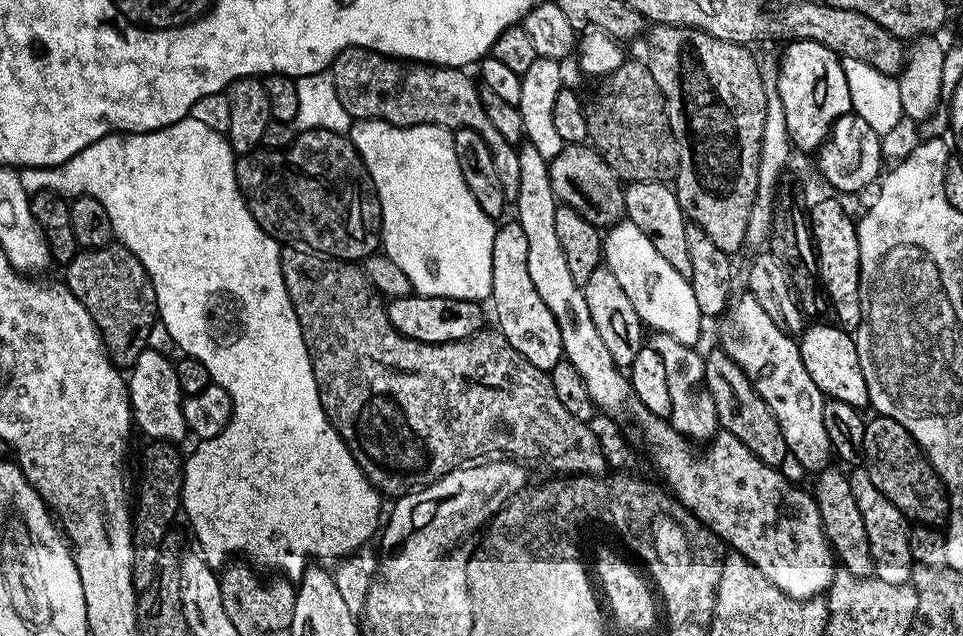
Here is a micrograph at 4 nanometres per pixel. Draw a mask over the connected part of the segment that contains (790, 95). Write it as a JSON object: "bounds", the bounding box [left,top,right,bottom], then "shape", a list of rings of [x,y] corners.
{"bounds":[774,40,852,153],"shape":[[[794,40],[783,45],[784,53],[778,63],[778,75],[774,81],[774,90],[780,96],[782,110],[786,114],[788,138],[793,149],[801,148],[804,152],[815,153],[829,139],[836,120],[852,112],[850,86],[846,82],[846,74],[840,65],[841,57],[830,51],[822,42],[813,40]]]}

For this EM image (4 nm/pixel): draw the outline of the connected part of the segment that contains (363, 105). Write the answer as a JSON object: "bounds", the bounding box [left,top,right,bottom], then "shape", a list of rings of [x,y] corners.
{"bounds":[330,48,520,201],"shape":[[[347,48],[332,59],[330,71],[334,78],[334,90],[338,90],[338,99],[346,114],[353,121],[358,120],[384,120],[387,124],[393,124],[399,128],[413,128],[423,124],[433,124],[439,128],[455,130],[469,128],[478,134],[490,146],[490,154],[494,154],[494,166],[498,170],[498,178],[502,182],[502,190],[506,190],[506,198],[515,201],[519,192],[519,167],[520,153],[517,145],[506,142],[502,133],[490,123],[490,118],[484,109],[484,103],[480,97],[480,88],[477,81],[472,80],[469,74],[462,68],[443,68],[440,64],[422,64],[411,60],[398,60],[390,56],[384,56],[381,52],[371,52],[368,48]]]}

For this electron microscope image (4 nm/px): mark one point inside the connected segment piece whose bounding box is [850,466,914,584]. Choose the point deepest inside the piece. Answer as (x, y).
(887, 528)

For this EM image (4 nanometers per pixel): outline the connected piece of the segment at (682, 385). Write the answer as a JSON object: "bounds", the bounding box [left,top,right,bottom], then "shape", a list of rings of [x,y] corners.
{"bounds":[650,332,718,441],"shape":[[[652,332],[650,346],[658,354],[658,358],[662,358],[662,367],[666,370],[672,428],[689,441],[711,441],[718,431],[718,421],[714,398],[704,381],[704,356],[696,353],[697,349],[693,345],[678,342],[676,338],[670,338],[670,334],[665,332]]]}

